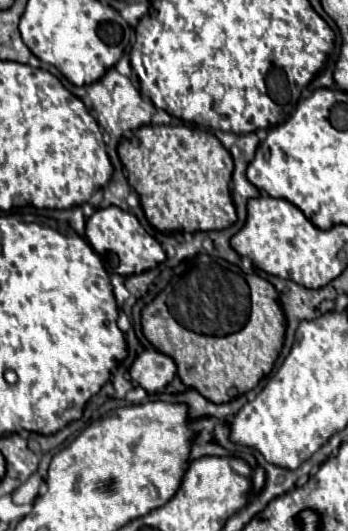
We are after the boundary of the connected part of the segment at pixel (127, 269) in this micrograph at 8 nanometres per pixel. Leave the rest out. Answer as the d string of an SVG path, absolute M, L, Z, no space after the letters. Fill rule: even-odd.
M114 205L106 209L98 209L86 221L86 237L92 249L102 257L108 273L118 273L124 277L138 275L148 269L154 269L158 263L166 259L166 253L160 247L160 243L144 231L140 221L132 213L122 211L120 207L114 207Z

